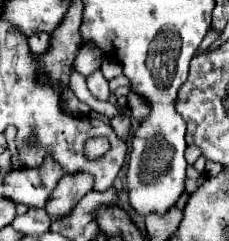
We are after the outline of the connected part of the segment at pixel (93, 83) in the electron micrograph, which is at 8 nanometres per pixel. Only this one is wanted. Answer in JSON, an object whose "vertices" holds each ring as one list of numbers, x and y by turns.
{"vertices":[[100,71,88,75,88,77,86,77,86,83,88,83,88,91,90,91,96,99,100,99,100,101,108,101,108,97,110,97,108,81,102,77]]}

